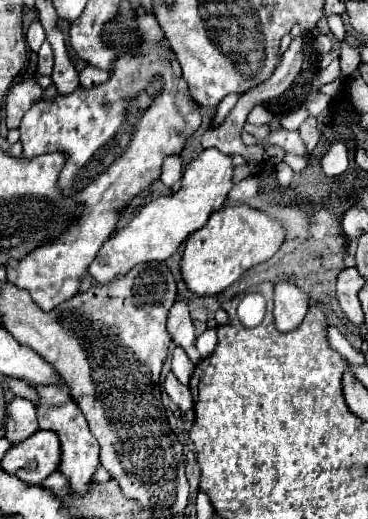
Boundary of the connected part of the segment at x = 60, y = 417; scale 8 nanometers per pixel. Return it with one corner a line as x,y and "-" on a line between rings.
36,387
40,395
40,405
38,405
38,421
40,429
50,429
58,433
60,443
62,443
62,467
60,471
68,477
72,491
74,493
86,493
96,467
100,465
98,461
98,441
88,429
88,423
82,415
82,411
76,407
72,399
66,399
62,391
54,391
52,387

